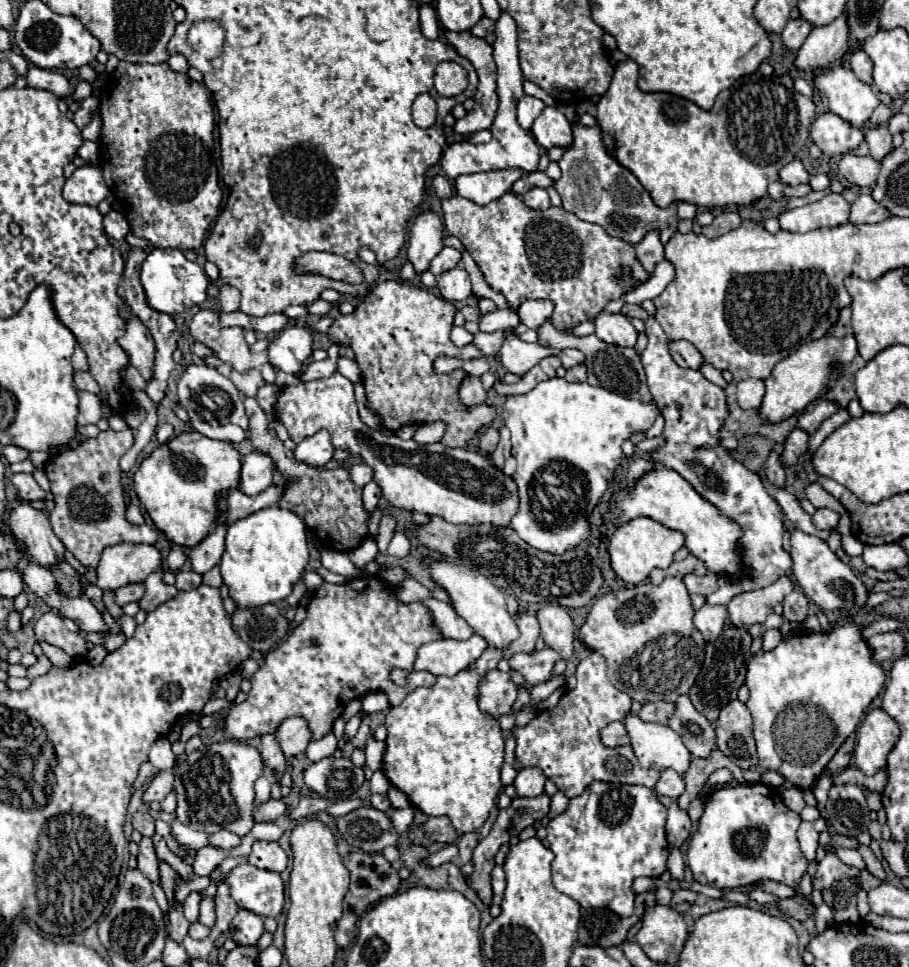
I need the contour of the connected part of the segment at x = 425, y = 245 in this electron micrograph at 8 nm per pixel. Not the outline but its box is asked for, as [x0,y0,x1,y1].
[407,211,443,273]

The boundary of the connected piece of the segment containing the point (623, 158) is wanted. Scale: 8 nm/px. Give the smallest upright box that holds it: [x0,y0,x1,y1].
[597,59,815,209]

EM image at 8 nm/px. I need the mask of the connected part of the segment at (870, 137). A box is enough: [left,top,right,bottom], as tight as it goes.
[865,125,893,161]

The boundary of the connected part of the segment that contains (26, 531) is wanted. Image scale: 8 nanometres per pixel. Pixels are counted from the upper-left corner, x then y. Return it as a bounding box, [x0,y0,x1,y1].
[7,499,65,569]

